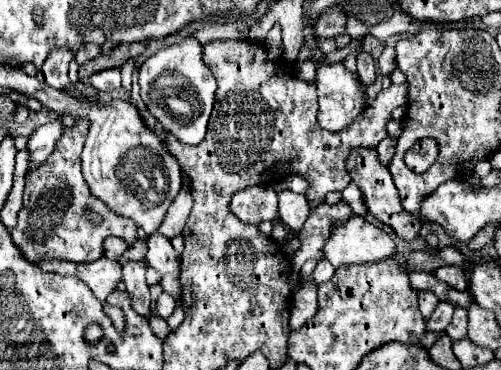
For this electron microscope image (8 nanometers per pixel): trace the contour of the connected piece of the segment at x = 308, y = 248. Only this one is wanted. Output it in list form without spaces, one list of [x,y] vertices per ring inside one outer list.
[[[339,202],[339,204],[319,204],[317,208],[311,210],[305,226],[297,232],[297,238],[301,242],[301,248],[293,254],[293,268],[301,270],[301,266],[307,260],[315,260],[319,262],[323,258],[323,246],[325,242],[331,238],[331,230],[335,222],[347,220],[353,216],[353,210],[347,202]]]

